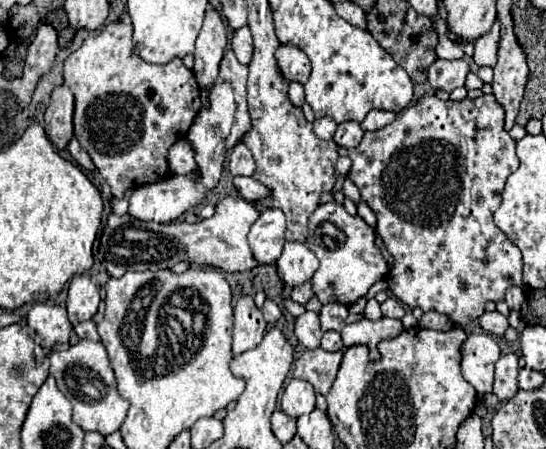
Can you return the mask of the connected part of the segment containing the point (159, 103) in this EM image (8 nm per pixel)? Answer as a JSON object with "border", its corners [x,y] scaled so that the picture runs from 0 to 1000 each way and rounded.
{"border":[[[211,47],[192,56],[181,73],[156,87],[156,96],[134,114],[115,143],[115,189],[137,212],[137,252],[134,252],[134,292],[148,327],[170,354],[178,381],[200,408],[211,439],[229,439],[233,421],[244,421],[269,408],[288,408],[313,394],[306,336],[328,305],[339,305],[353,265],[361,261],[364,229],[364,189],[357,189],[357,167],[346,158],[335,136],[324,127],[302,145],[266,140],[255,122],[244,118],[240,96],[244,56]]]}

